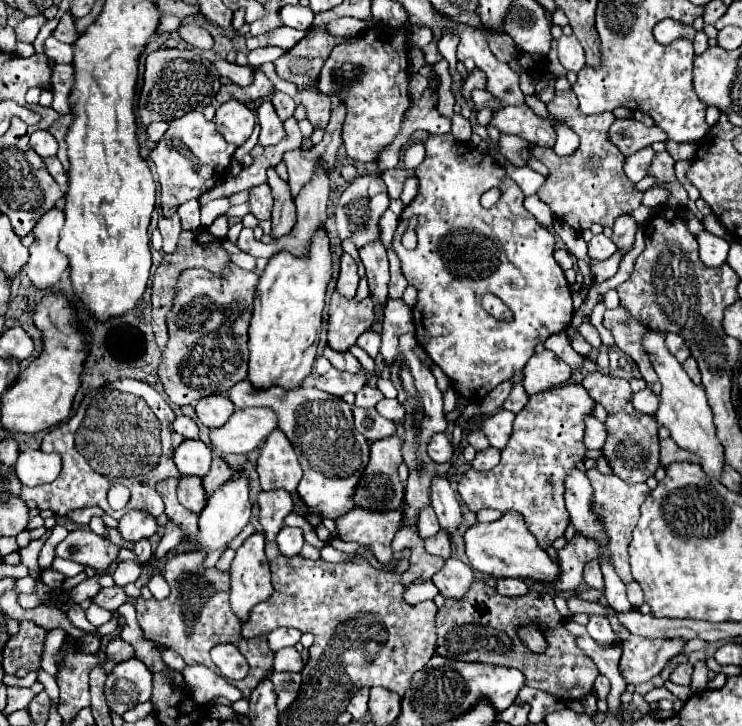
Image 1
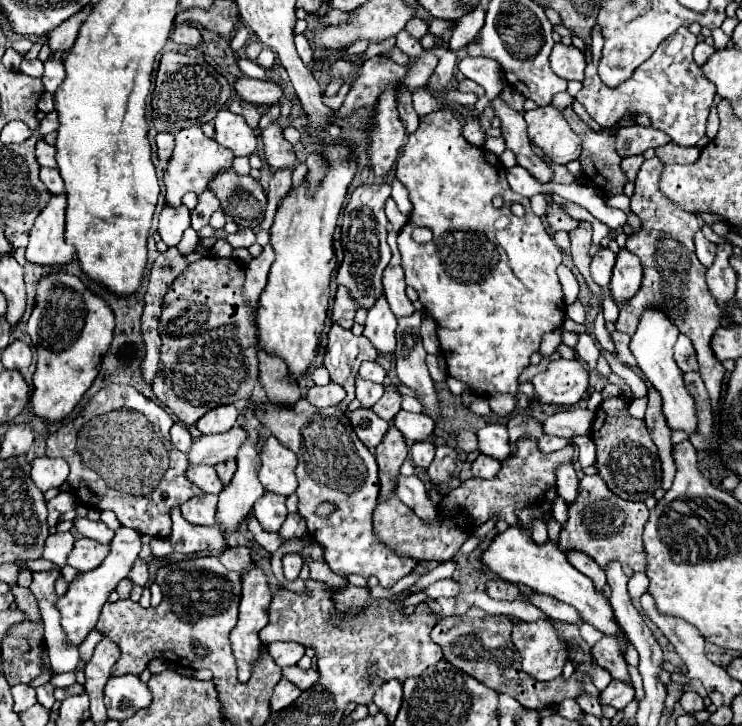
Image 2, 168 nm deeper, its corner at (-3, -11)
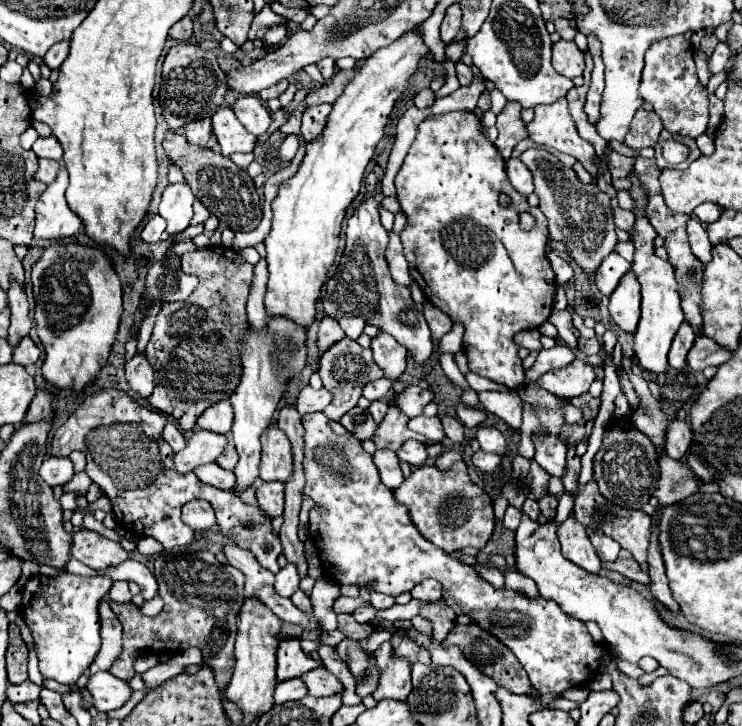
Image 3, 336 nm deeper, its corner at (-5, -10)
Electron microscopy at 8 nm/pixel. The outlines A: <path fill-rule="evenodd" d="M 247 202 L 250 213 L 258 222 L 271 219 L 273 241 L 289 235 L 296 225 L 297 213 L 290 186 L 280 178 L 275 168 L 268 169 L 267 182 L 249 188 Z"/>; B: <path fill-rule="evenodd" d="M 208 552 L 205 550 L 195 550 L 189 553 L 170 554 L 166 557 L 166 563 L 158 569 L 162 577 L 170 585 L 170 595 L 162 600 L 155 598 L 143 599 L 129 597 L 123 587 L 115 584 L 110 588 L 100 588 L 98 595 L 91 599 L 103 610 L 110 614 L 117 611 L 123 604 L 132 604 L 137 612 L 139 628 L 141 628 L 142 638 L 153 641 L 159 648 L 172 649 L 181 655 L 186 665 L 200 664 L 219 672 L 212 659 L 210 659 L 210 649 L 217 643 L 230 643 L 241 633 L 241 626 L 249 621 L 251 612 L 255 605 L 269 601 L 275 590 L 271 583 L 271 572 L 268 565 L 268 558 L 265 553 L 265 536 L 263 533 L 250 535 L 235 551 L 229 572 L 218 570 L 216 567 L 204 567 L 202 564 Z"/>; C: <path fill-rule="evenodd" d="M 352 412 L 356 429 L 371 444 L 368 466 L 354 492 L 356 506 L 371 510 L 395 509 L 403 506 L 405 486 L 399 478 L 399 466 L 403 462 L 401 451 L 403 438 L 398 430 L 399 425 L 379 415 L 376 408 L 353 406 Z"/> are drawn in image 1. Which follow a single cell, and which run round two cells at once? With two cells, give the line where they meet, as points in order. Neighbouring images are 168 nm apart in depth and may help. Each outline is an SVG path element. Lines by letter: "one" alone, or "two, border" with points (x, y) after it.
A: two, border (267, 182), (272, 196), (271, 218)
B: two, border (229, 572), (230, 608), (241, 625)
C: two, border (398, 433), (378, 438), (371, 444)

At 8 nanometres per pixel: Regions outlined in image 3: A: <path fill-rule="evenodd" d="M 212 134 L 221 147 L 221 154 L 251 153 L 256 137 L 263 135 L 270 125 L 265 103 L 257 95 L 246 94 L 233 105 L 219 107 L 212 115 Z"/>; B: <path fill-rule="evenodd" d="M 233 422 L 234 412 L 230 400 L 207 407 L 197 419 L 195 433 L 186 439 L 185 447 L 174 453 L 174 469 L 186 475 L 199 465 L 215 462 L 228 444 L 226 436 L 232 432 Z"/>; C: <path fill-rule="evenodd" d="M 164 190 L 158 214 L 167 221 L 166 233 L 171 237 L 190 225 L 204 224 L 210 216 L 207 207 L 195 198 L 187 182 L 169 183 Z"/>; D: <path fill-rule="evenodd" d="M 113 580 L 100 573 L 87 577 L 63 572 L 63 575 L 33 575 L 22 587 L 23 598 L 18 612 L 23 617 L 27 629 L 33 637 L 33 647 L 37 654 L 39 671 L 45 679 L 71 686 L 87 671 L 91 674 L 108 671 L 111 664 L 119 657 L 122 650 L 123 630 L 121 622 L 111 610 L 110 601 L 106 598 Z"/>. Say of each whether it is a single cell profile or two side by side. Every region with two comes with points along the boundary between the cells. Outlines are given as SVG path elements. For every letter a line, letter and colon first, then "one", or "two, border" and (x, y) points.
A: two, border (230, 108), (238, 120), (256, 136)
B: two, border (197, 427), (212, 431), (226, 435)
C: two, border (195, 198), (191, 205), (192, 217), (189, 221), (190, 224)
D: two, border (105, 598), (98, 603), (97, 608), (99, 648), (88, 669)

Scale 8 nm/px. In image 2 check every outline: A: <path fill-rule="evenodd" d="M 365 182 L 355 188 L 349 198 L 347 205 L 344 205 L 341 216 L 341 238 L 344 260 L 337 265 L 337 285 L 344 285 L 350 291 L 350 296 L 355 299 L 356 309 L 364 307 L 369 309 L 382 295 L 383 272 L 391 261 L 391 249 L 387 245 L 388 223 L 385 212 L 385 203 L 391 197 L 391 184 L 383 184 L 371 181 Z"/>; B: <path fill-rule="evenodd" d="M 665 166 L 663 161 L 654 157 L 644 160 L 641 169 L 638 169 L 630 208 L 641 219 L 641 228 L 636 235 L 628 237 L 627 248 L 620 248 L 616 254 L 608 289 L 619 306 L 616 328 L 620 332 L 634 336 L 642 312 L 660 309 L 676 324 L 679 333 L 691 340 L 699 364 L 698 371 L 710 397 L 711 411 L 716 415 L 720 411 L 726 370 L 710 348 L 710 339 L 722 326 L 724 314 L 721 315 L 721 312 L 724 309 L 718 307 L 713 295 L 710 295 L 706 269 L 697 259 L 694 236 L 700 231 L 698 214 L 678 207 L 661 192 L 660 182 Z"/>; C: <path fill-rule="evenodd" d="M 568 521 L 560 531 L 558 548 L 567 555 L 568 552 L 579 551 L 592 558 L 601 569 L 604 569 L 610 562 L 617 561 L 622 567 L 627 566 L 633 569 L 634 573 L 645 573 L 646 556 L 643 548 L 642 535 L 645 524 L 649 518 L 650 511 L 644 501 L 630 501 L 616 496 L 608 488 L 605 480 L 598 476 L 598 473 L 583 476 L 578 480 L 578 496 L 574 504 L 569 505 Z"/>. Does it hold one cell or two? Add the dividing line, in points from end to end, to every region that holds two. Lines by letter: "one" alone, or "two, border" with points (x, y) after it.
A: one
B: two, border (626, 248), (640, 262), (642, 277), (637, 291), (629, 299), (618, 303)
C: one

